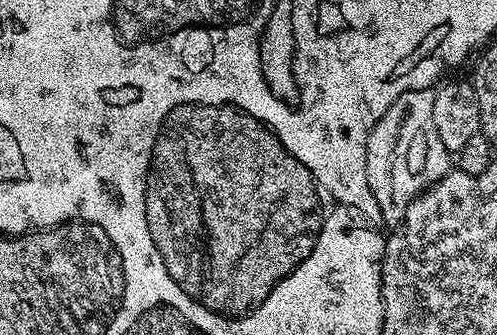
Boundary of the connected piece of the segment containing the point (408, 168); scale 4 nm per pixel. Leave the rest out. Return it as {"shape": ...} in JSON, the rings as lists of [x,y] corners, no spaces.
{"shape":[[[432,89],[408,90],[383,112],[367,140],[367,184],[383,212],[386,227],[396,228],[407,216],[411,200],[440,180],[451,169],[451,155],[435,129],[435,93]]]}

